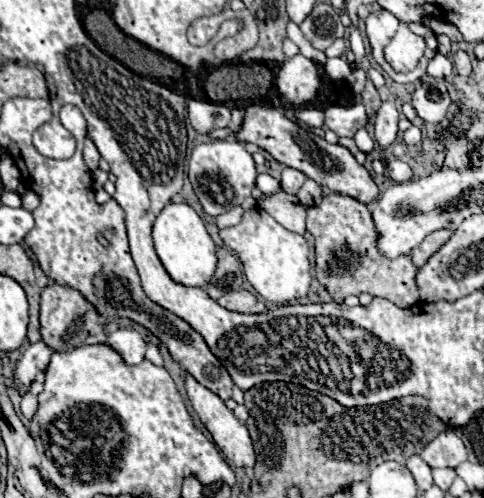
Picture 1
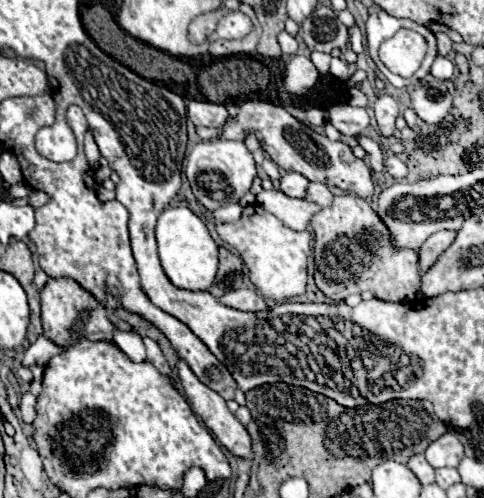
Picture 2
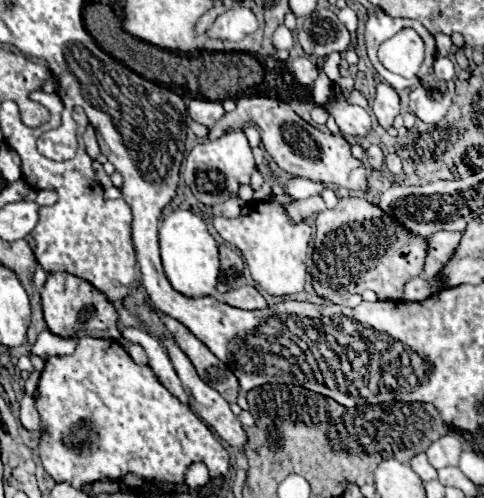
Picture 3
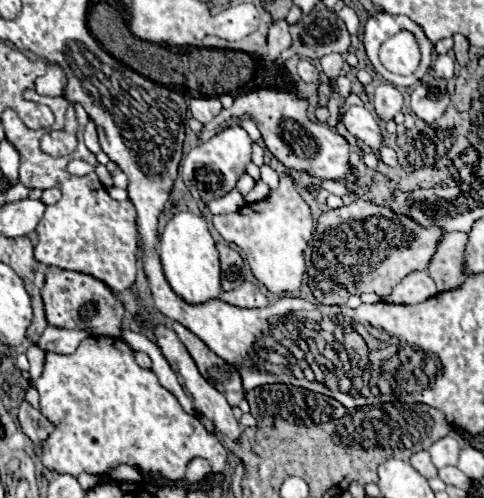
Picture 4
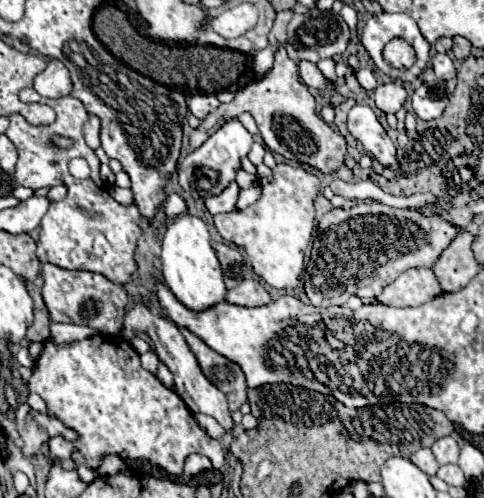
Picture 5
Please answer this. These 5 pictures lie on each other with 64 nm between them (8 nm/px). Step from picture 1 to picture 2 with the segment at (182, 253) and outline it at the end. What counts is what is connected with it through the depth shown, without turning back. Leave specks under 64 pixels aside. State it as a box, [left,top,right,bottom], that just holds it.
[156,206,218,290]

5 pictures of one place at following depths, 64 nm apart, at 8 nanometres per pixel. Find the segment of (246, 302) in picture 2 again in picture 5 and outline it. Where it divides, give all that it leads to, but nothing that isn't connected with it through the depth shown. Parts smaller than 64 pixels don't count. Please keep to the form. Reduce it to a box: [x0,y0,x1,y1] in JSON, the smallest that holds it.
[226,280,270,306]

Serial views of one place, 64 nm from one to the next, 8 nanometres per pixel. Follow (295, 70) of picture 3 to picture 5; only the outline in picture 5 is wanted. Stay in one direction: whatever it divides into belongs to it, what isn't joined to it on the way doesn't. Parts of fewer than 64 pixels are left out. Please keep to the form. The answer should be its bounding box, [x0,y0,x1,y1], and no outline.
[298,60,326,88]

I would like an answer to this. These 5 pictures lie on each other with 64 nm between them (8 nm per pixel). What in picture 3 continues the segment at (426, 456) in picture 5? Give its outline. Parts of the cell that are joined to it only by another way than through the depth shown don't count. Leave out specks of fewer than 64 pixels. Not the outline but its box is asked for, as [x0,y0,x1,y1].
[410,454,436,482]

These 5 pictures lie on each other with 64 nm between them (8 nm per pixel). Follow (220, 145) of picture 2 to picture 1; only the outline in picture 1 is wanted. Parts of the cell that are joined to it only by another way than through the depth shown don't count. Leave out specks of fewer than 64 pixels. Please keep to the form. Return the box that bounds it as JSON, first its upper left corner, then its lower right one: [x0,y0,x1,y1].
[188,140,256,216]

